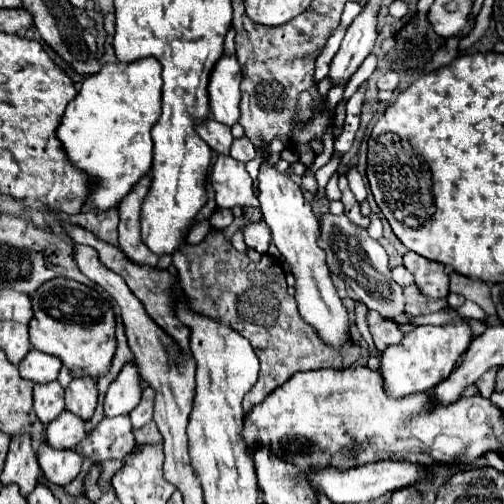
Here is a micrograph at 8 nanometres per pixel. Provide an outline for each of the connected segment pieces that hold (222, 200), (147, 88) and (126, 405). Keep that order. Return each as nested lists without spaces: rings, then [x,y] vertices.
[[[220,155],[212,167],[210,183],[214,189],[216,209],[230,209],[230,207],[256,207],[258,198],[252,189],[252,179],[244,167],[232,157]]]
[[[140,59],[138,63],[108,63],[98,75],[82,81],[80,93],[66,107],[56,137],[62,143],[70,163],[94,179],[86,205],[108,211],[132,191],[132,187],[150,173],[152,137],[150,131],[160,119],[160,63]]]
[[[126,363],[120,375],[110,383],[106,397],[104,397],[104,415],[106,417],[118,417],[128,415],[138,403],[142,389],[138,385],[140,375],[134,367],[134,363]]]

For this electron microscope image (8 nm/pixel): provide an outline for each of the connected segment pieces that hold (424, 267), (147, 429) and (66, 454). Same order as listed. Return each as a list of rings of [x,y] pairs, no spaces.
[[[408,251],[404,255],[404,265],[414,275],[414,283],[418,285],[422,295],[426,295],[430,299],[442,299],[450,293],[448,291],[448,275],[446,275],[444,265],[424,259],[412,251]]]
[[[153,420],[140,429],[133,429],[133,434],[138,445],[143,444],[143,442],[149,442],[150,444],[163,442],[162,435]]]
[[[46,443],[40,445],[38,461],[44,477],[60,487],[76,479],[82,469],[82,457],[76,451],[54,451],[52,447],[46,447]]]

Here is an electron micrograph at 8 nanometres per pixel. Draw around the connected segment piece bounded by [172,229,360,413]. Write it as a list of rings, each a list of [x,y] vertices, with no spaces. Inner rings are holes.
[[[210,229],[202,243],[182,245],[172,255],[172,263],[178,269],[178,279],[186,297],[190,299],[192,311],[238,331],[250,341],[256,357],[260,359],[258,383],[242,401],[244,413],[252,411],[254,405],[264,401],[264,397],[268,397],[298,371],[324,367],[346,369],[360,359],[360,345],[352,339],[348,339],[340,349],[332,349],[320,341],[318,333],[308,323],[304,323],[304,319],[298,315],[296,299],[288,295],[286,275],[280,261],[268,253],[262,255],[254,249],[238,253],[226,239],[224,231]],[[270,295],[276,295],[276,301]]]

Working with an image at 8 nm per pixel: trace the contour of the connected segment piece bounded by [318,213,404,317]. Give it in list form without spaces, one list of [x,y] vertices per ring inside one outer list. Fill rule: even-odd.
[[[324,213],[320,219],[320,235],[318,235],[318,247],[326,251],[326,265],[330,273],[344,275],[344,281],[350,281],[350,289],[354,295],[368,307],[378,311],[382,317],[398,317],[404,315],[404,299],[402,299],[402,287],[394,283],[388,267],[388,255],[384,247],[374,241],[364,227],[352,223],[344,213],[332,215]],[[346,251],[348,259],[344,259],[340,253]],[[348,265],[348,271],[344,269]]]

